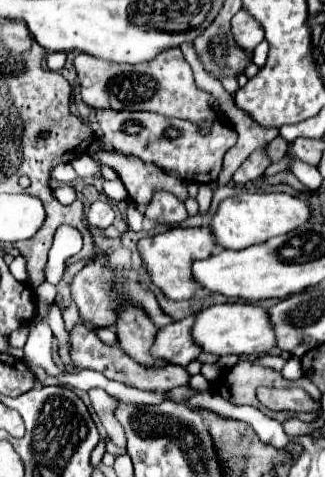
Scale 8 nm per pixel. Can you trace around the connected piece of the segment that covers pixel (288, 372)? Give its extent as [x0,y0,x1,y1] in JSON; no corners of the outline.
[282,357,302,381]

